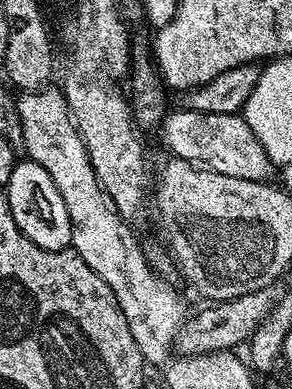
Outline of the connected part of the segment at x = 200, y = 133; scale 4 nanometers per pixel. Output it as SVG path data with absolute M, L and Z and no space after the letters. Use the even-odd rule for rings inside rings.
M174 109L161 120L159 134L166 149L170 151L170 156L203 167L207 171L223 173L223 177L239 177L264 183L270 178L272 171L274 174L275 165L240 114L195 113Z

